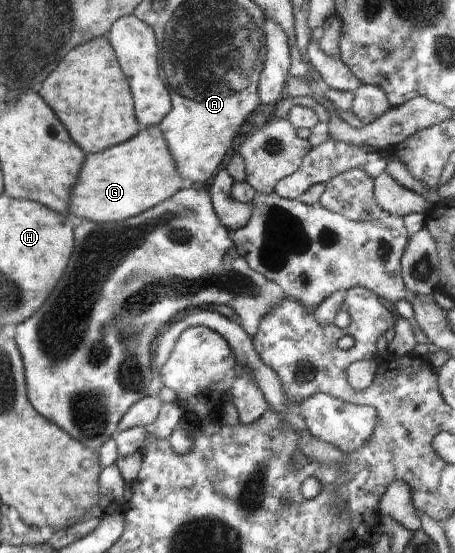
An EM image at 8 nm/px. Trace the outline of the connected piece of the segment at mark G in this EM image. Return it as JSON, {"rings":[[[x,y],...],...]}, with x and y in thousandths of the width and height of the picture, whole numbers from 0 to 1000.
{"rings":[[[347,228],[316,230],[303,246],[268,260],[187,278],[165,336],[156,340],[145,387],[207,405],[262,401],[338,376],[415,335],[402,318],[393,318]]]}

